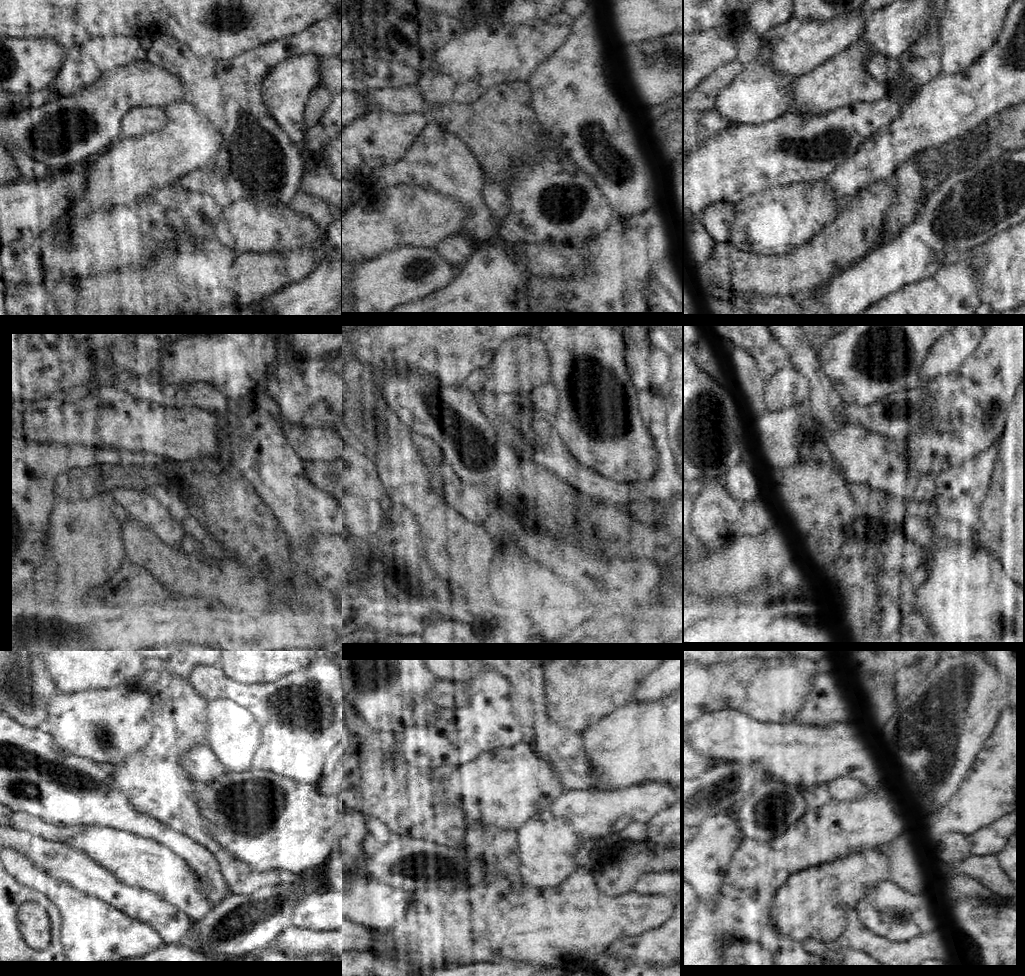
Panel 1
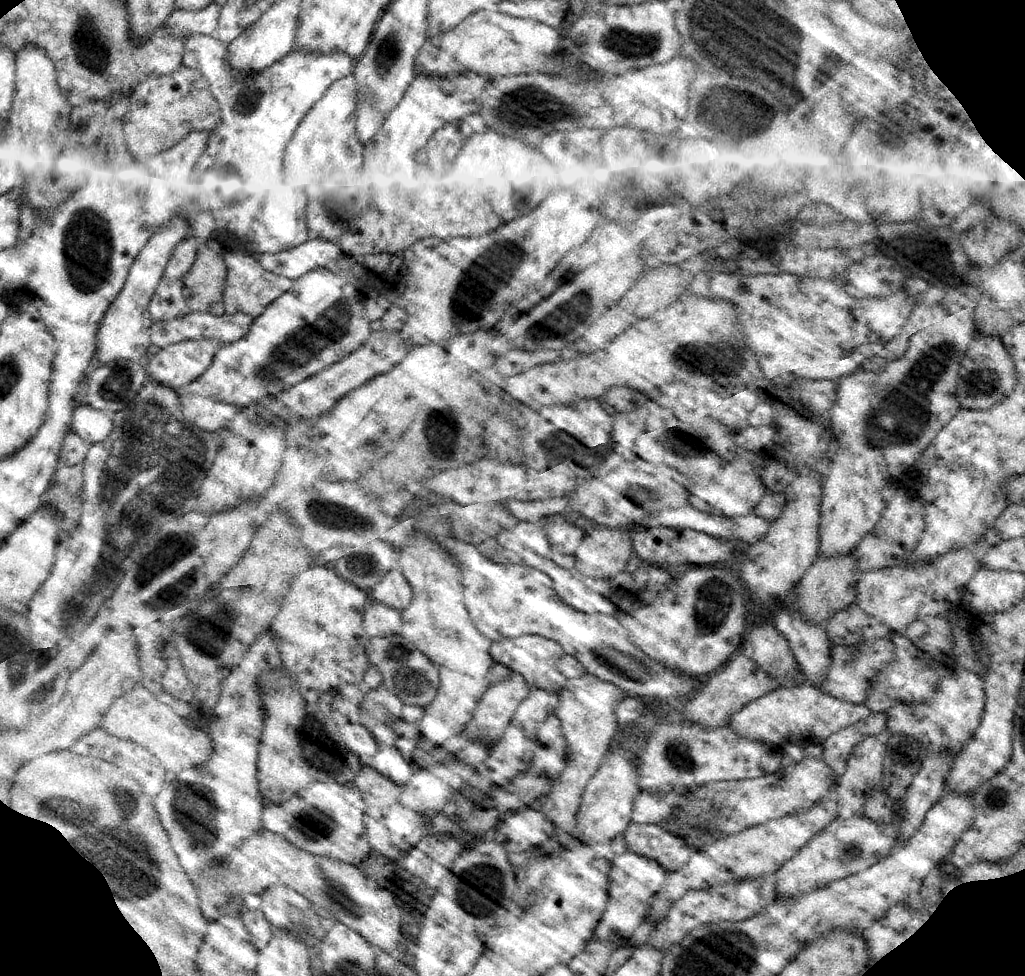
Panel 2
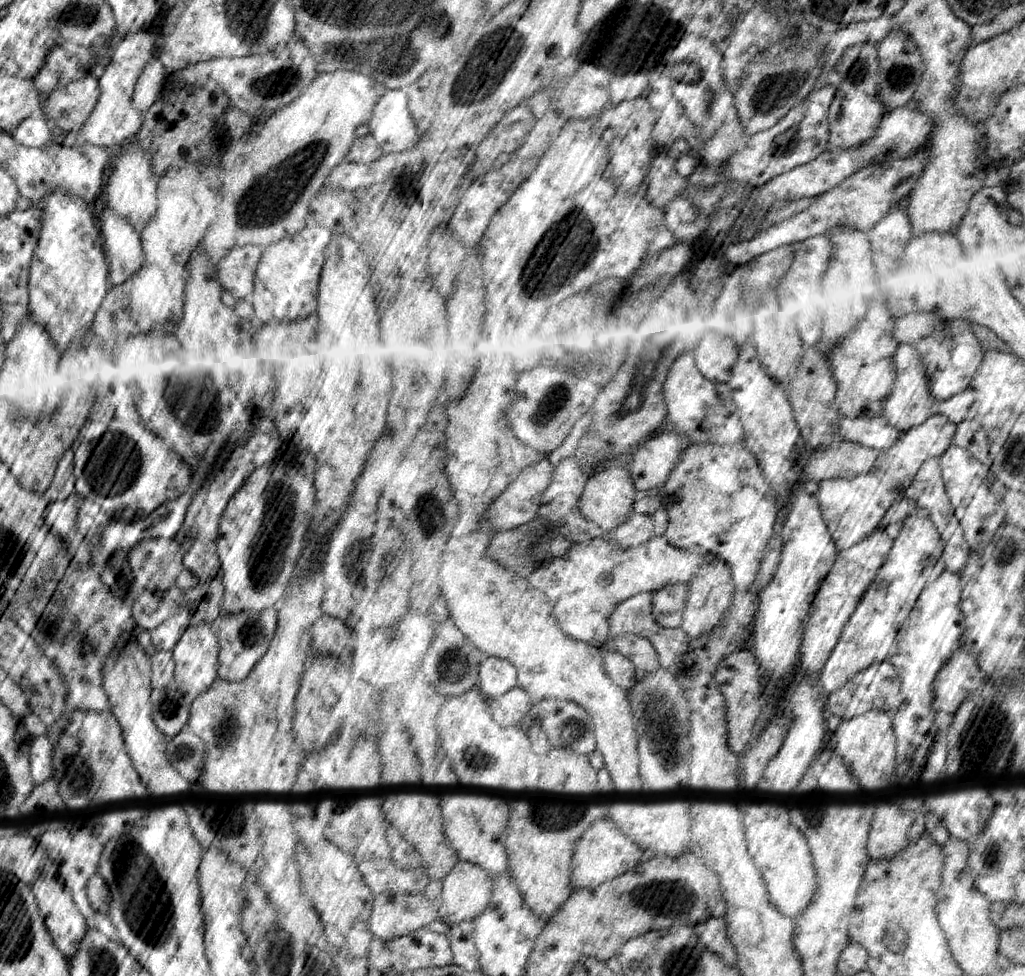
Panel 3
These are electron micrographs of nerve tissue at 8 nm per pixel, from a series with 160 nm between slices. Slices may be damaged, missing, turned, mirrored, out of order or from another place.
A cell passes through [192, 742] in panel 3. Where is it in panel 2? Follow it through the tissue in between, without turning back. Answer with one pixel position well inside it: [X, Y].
[92, 424]

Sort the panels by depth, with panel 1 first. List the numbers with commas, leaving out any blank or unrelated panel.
1, 2, 3

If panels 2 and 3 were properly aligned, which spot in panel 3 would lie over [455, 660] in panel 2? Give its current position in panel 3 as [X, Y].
[586, 683]

